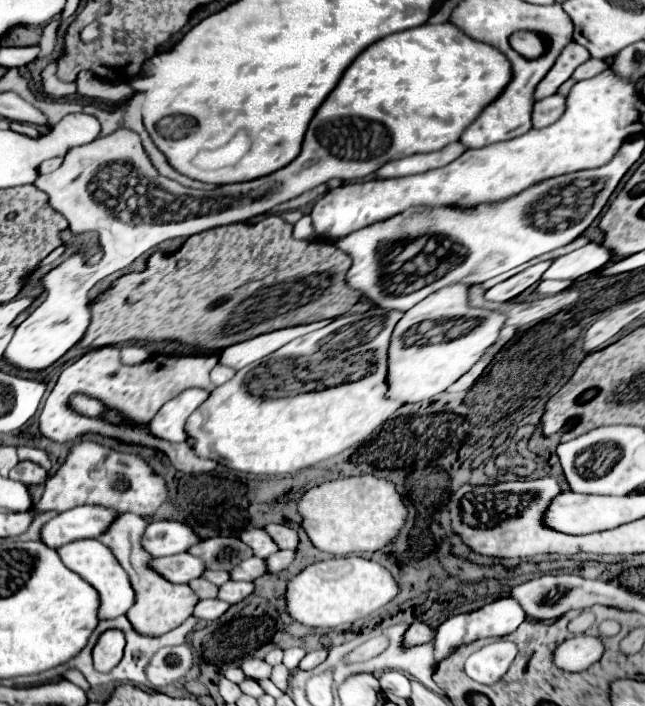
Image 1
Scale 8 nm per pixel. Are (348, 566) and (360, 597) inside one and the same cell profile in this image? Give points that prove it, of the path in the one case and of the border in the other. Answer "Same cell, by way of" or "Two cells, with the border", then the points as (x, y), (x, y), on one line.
Same cell, by way of (351, 584)

